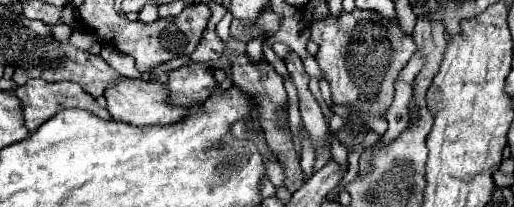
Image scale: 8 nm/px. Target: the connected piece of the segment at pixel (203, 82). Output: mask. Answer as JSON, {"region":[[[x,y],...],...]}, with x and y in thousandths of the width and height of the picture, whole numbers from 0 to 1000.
{"region":[[[364,309],[333,338],[321,406],[329,473],[348,512],[364,512],[368,493],[395,493],[395,473],[407,473],[411,435],[422,415],[411,329],[399,309]]]}

